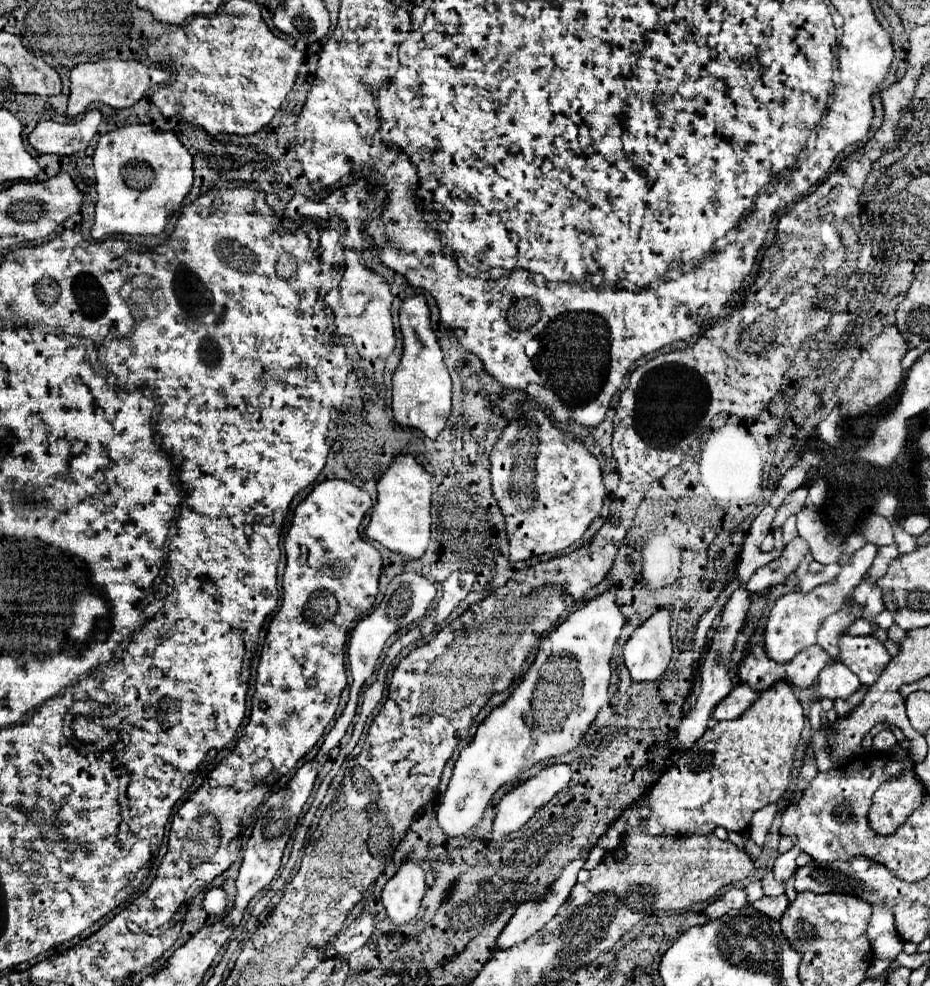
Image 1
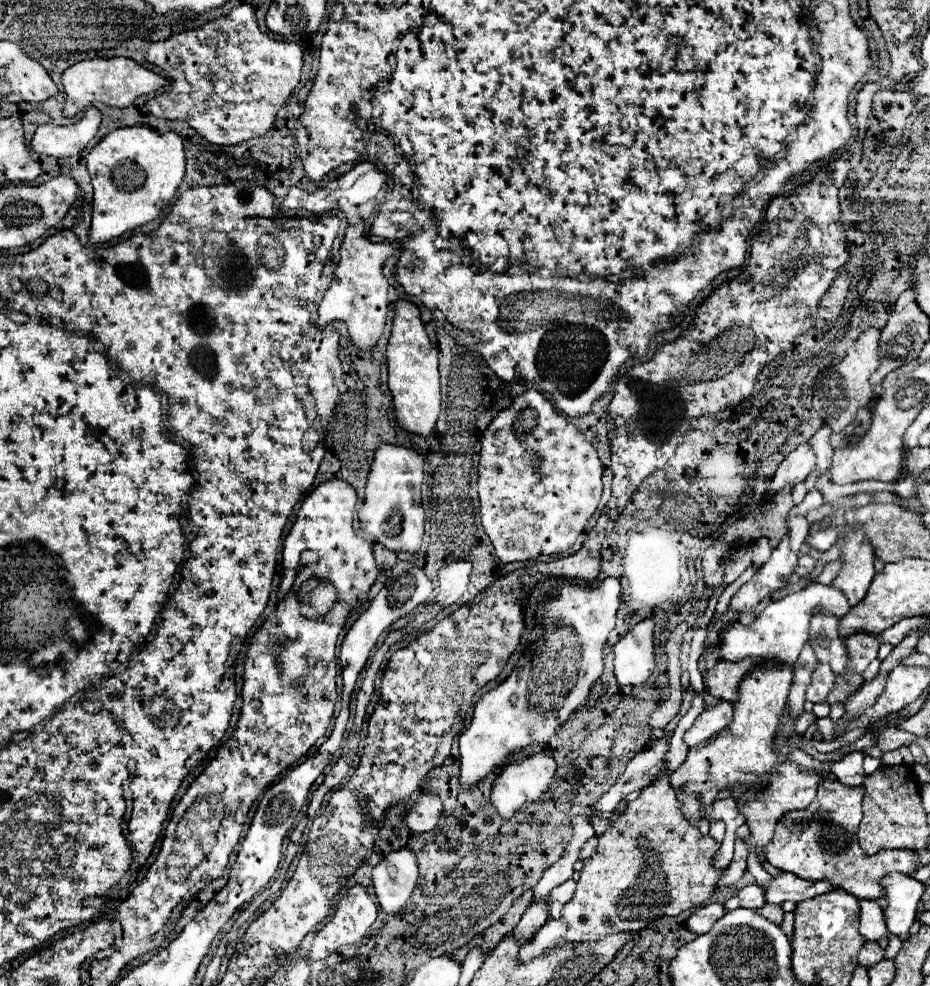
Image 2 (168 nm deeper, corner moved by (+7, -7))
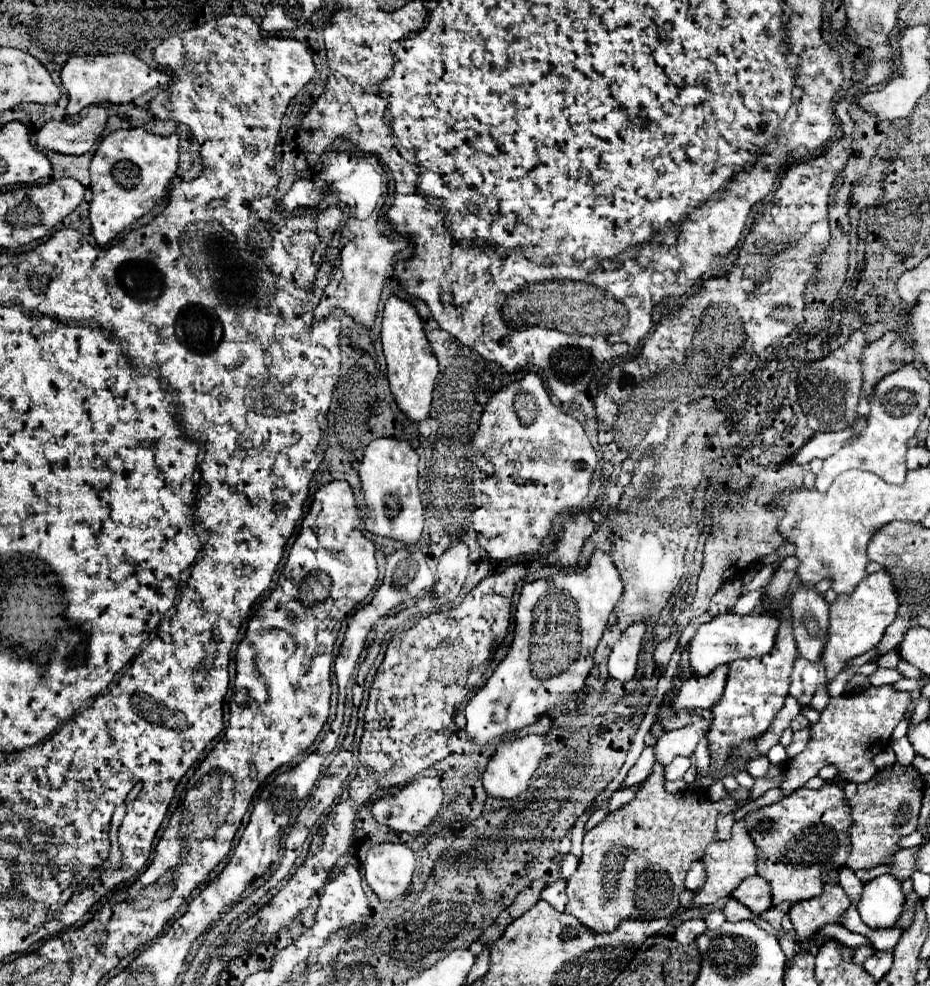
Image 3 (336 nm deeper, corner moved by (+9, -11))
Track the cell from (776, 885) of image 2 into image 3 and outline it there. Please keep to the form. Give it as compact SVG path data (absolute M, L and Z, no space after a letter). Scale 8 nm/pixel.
M756 875L750 879L744 879L732 893L734 899L744 903L754 911L754 915L760 915L768 909L772 909L772 889L770 883L766 883L764 877Z

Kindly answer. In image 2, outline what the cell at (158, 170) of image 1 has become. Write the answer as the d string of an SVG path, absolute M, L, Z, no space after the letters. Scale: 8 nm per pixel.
M124 127L110 131L86 157L88 161L88 173L92 177L94 187L94 211L92 211L92 227L90 227L90 241L92 243L104 243L114 237L124 235L126 231L134 231L136 227L156 219L160 215L160 209L170 203L176 189L182 183L184 177L184 145L180 135L166 133L158 135L150 131L148 127Z

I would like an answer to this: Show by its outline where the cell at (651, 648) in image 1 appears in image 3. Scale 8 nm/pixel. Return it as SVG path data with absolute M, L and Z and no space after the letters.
M634 623L616 641L608 657L608 671L612 679L626 683L636 677L636 663L638 663L644 633L646 633L646 625Z

